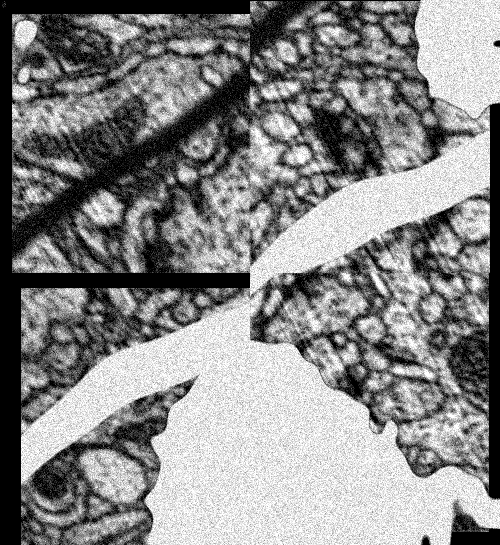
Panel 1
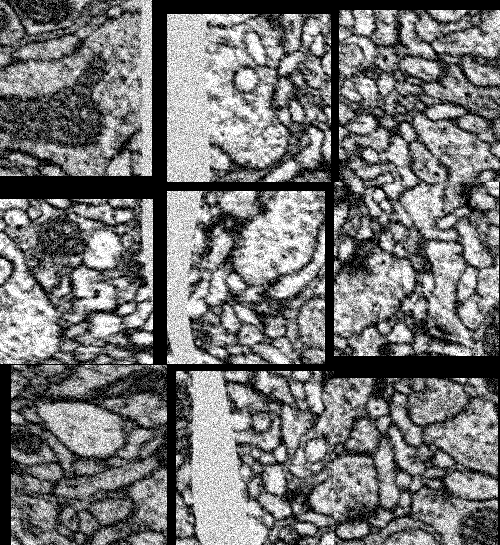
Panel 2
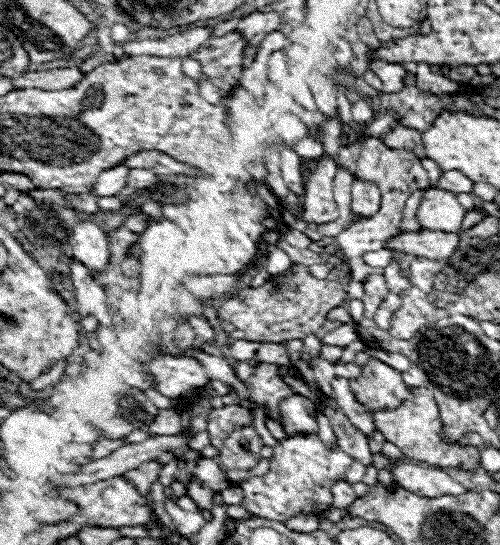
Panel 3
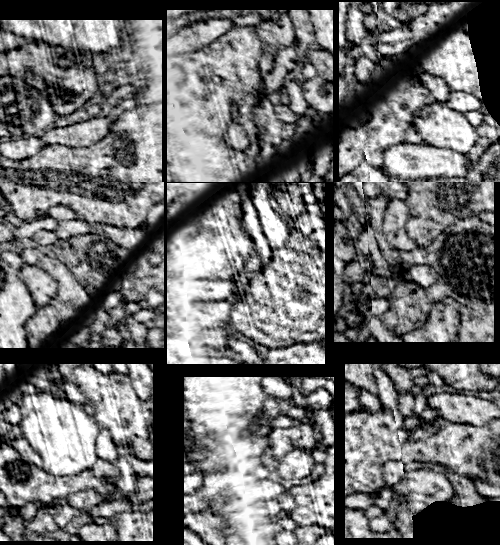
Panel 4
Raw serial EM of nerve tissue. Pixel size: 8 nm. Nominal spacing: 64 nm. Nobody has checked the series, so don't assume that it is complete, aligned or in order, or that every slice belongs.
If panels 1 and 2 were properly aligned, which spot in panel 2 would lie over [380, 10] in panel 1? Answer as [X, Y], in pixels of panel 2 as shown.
[453, 51]

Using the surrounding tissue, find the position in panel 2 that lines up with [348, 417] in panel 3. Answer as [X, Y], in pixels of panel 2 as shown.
[405, 429]

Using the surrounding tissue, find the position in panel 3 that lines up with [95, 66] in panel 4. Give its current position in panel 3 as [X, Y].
[78, 17]

